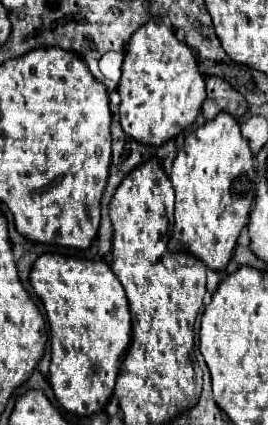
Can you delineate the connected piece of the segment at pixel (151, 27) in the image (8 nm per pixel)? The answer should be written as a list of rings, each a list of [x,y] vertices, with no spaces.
[[[151,19],[129,39],[117,87],[121,95],[121,127],[139,143],[161,145],[187,129],[205,101],[205,75],[201,75],[195,53],[179,41],[169,25]]]

